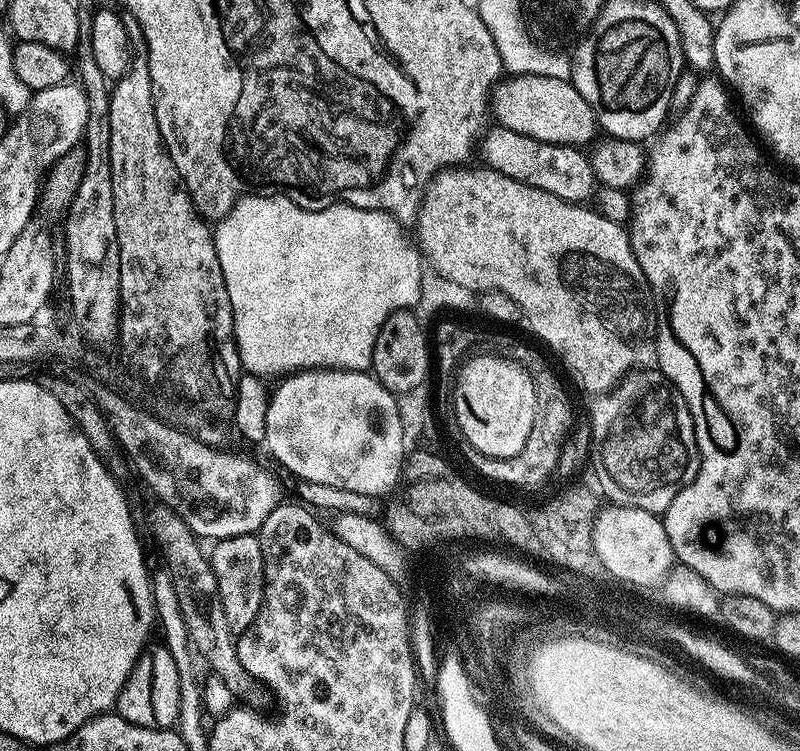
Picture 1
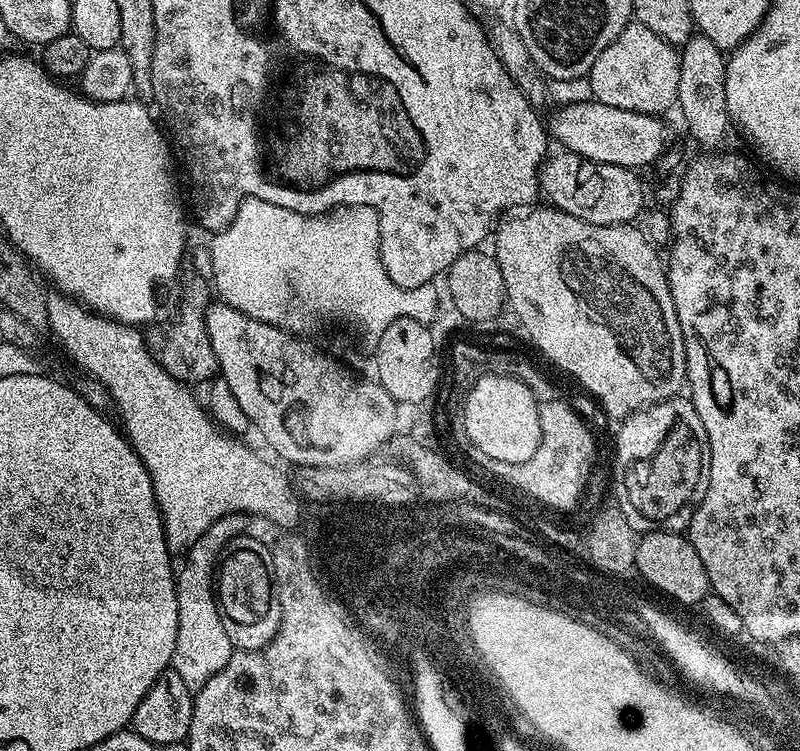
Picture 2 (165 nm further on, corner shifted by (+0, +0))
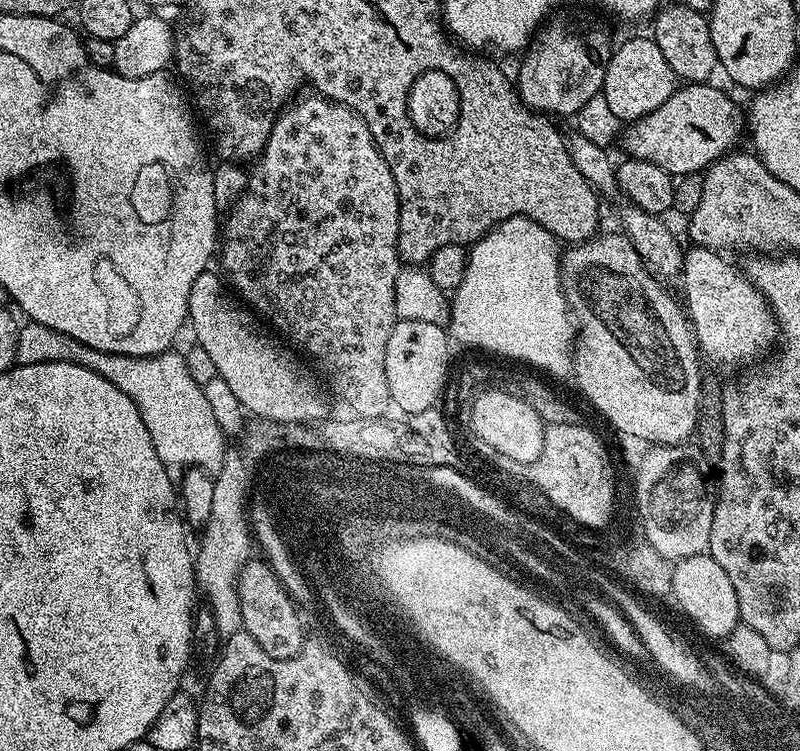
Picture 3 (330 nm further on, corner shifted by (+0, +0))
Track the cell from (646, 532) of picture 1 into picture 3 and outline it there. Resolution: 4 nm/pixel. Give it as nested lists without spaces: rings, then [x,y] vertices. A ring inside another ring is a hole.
[[[710,555],[691,556],[675,561],[672,568],[671,599],[677,600],[681,610],[693,620],[691,623],[711,638],[726,638],[741,623],[738,594],[726,575],[726,570],[722,570],[722,566],[718,566],[718,562],[714,562]]]

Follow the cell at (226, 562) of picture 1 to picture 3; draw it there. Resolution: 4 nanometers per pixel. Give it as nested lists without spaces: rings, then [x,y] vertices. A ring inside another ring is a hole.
[[[249,559],[248,563],[240,565],[236,579],[236,590],[240,593],[240,622],[243,631],[250,633],[254,642],[258,642],[270,658],[289,660],[302,650],[306,631],[300,625],[297,605],[280,584],[274,569],[263,559],[256,559]]]

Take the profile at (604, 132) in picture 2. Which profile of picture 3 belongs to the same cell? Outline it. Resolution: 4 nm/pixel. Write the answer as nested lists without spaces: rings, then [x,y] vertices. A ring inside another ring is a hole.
[[[715,83],[684,84],[677,87],[658,110],[646,114],[641,120],[633,120],[623,129],[622,142],[629,157],[633,160],[654,162],[654,166],[662,166],[673,178],[691,176],[703,173],[711,164],[721,160],[737,147],[740,135],[746,132],[746,116],[726,93],[720,88],[715,88]]]

